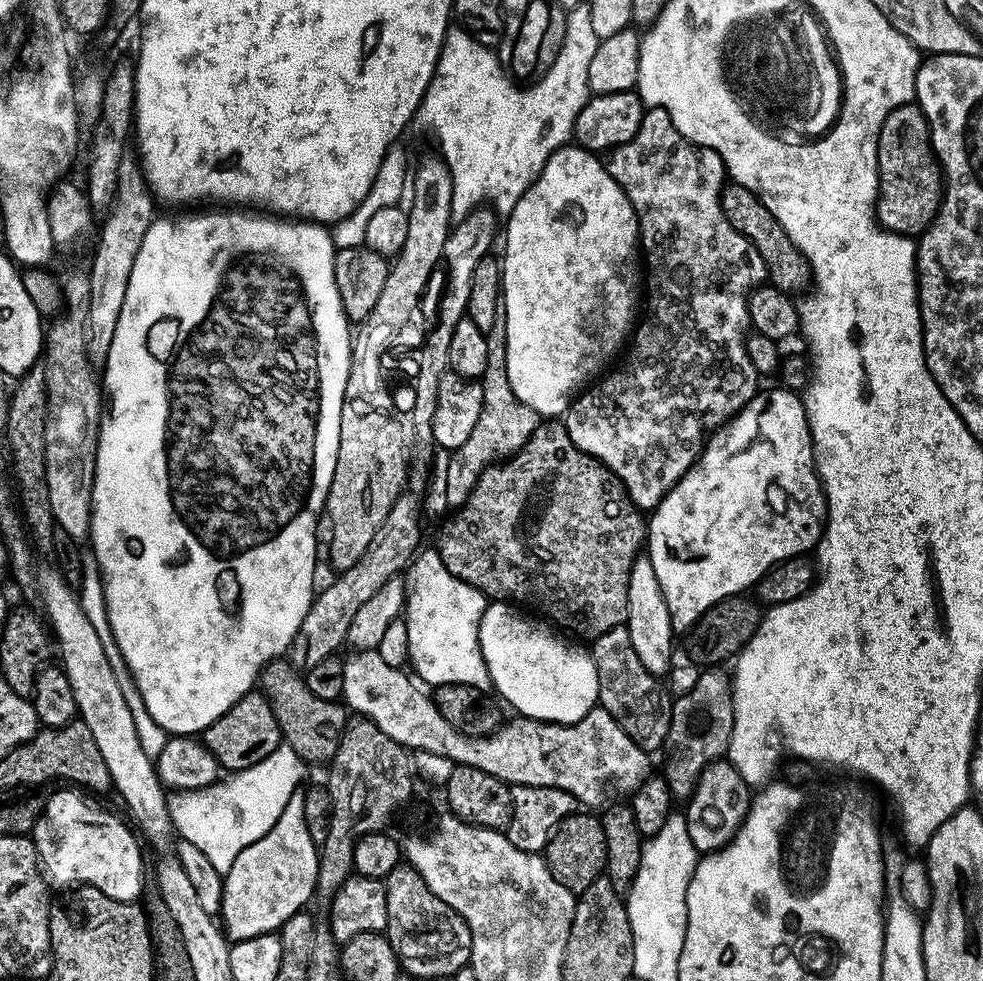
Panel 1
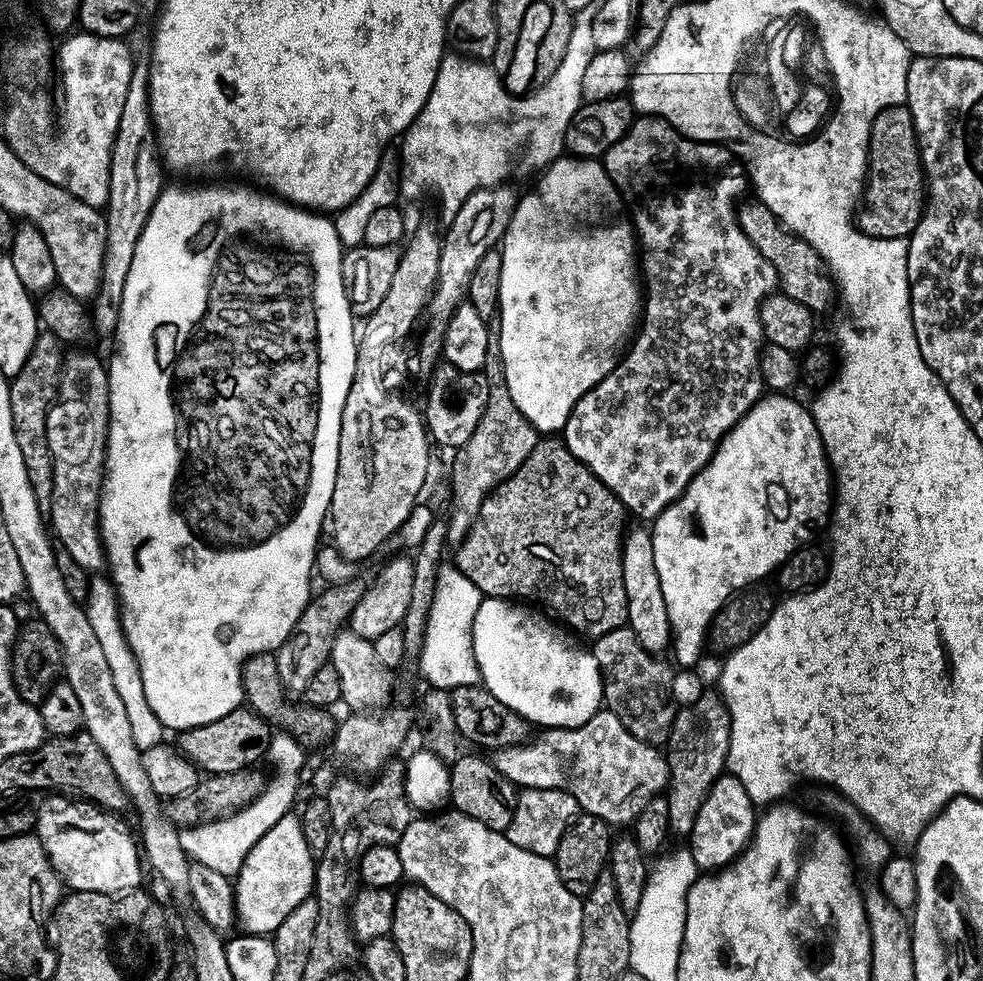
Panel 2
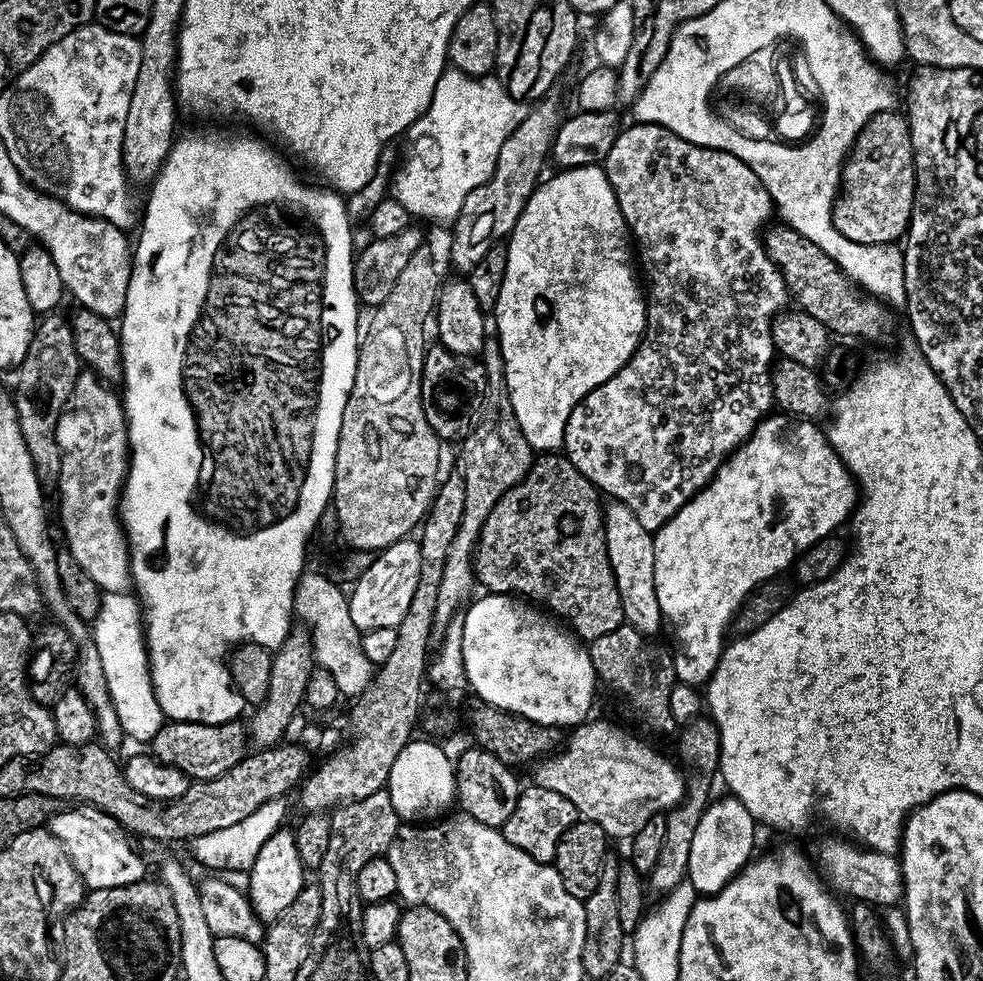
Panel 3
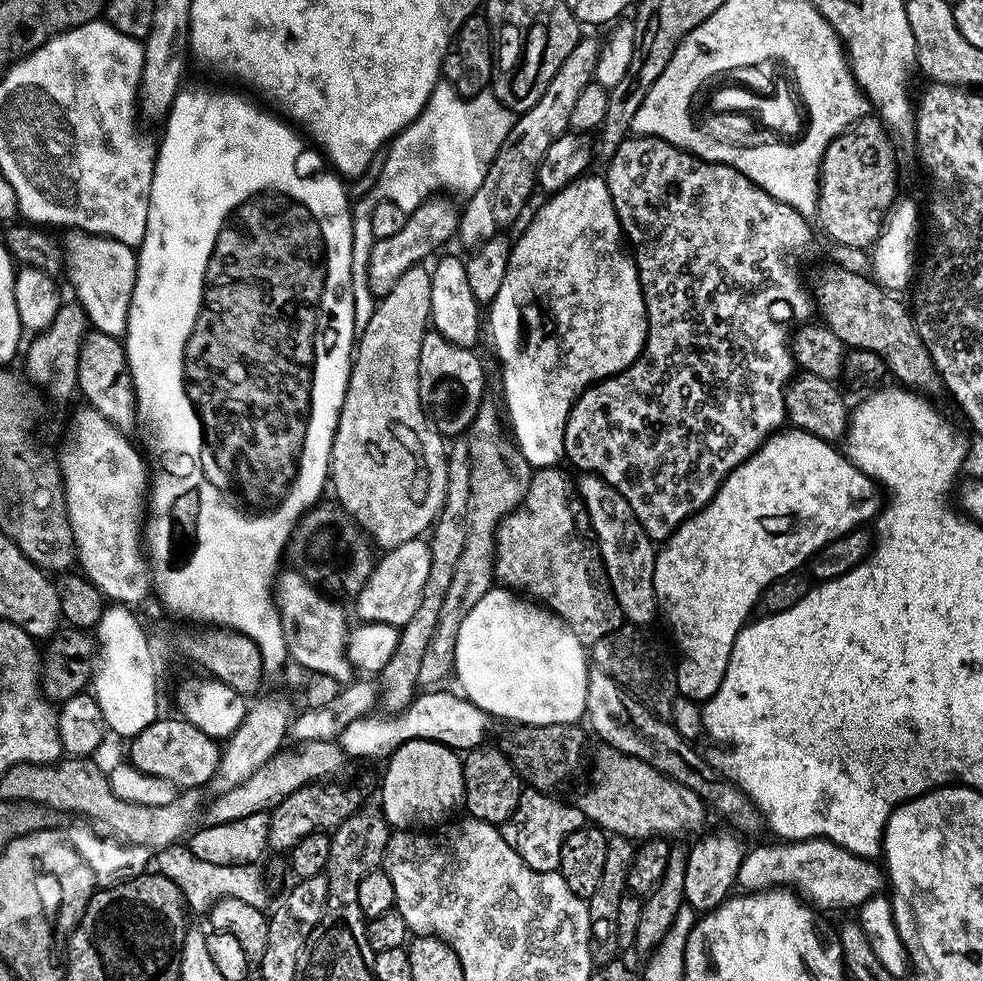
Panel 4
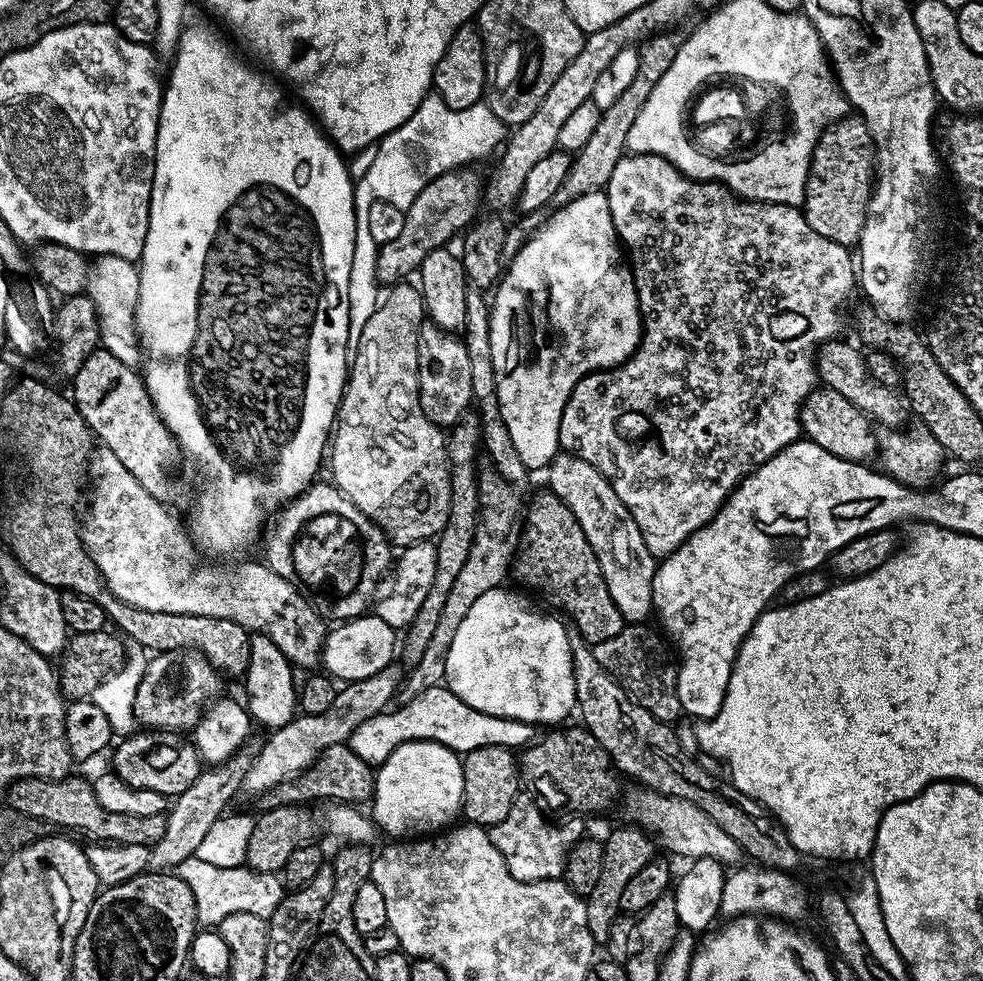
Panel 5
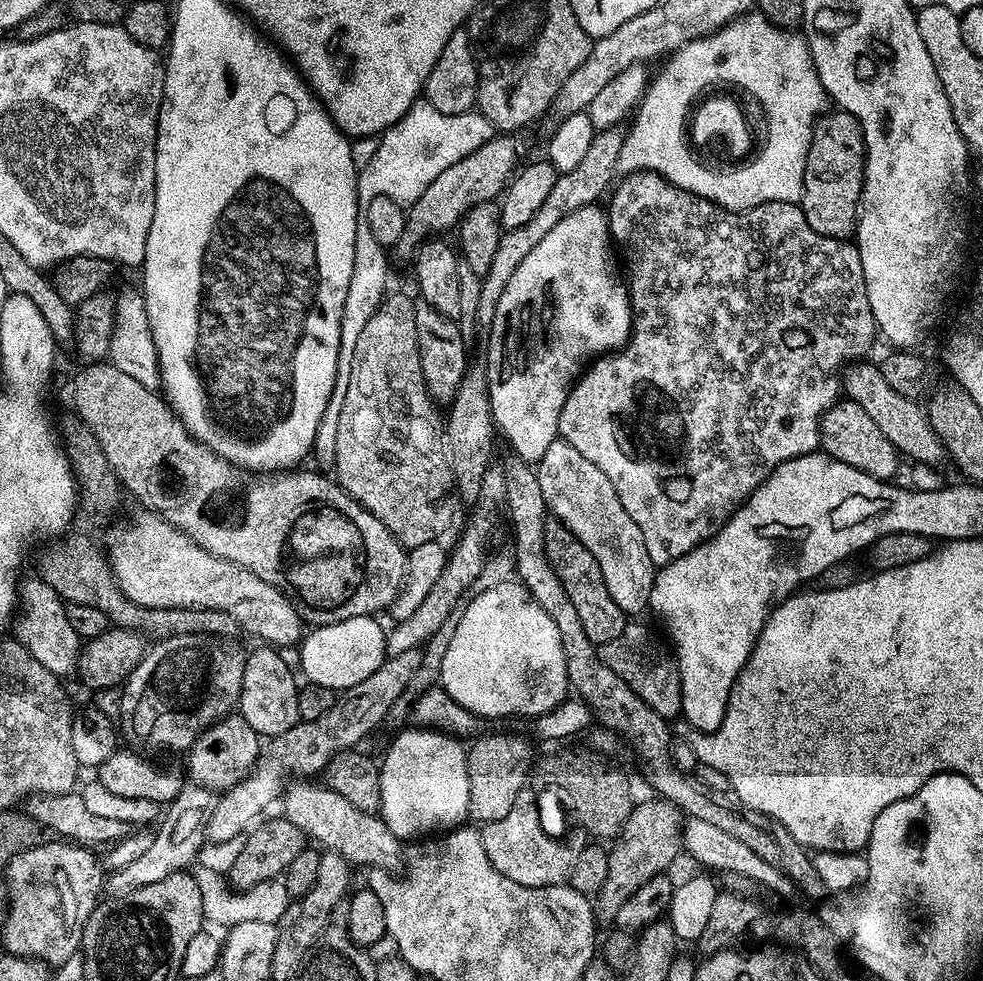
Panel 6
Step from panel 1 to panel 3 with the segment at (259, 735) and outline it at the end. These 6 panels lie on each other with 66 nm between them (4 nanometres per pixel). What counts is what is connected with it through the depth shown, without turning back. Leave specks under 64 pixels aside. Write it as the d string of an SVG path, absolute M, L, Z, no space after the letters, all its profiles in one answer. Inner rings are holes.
M178 720L165 723L163 728L154 734L150 742L150 755L155 760L161 760L166 766L174 766L180 772L185 772L189 781L213 780L226 770L230 770L246 755L244 743L250 740L249 733L243 723L231 724L199 724Z

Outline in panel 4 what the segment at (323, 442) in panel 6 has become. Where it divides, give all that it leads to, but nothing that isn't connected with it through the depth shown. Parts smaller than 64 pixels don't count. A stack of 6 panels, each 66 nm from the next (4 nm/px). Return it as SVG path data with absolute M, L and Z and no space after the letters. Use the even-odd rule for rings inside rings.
M440 82L416 121L391 141L390 147L383 153L384 165L372 188L372 196L362 197L360 203L351 207L351 284L355 300L355 328L358 332L368 325L376 305L376 298L368 284L370 250L375 244L370 214L376 201L389 200L402 211L410 213L422 206L430 196L443 192L471 194L478 190L506 134L510 134L513 119L512 109L505 108L491 91L485 90L476 96L459 96L451 84Z

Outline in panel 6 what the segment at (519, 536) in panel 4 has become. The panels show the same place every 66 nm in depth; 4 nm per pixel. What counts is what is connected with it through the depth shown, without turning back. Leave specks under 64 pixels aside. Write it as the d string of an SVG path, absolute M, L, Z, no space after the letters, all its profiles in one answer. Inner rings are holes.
M559 522L547 525L545 552L566 590L566 594L570 594L570 602L574 602L574 610L578 610L578 618L582 618L586 638L590 638L590 642L597 646L618 638L618 634L622 634L624 629L626 614L618 606L618 602L614 602L614 598L610 598L610 590L606 590L606 582L602 578L602 570L598 566L594 554L590 554L590 550L586 550L586 546L582 546L582 542L578 542L576 535Z

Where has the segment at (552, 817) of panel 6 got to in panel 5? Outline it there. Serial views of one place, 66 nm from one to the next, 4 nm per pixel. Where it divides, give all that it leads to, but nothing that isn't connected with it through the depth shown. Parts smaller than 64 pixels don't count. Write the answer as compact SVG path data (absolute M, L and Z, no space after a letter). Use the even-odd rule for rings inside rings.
M568 726L549 731L552 733L545 740L537 739L519 753L518 763L523 783L532 787L531 795L545 809L569 808L572 811L569 813L572 814L604 812L615 802L616 795L617 800L621 795L620 784L616 781L617 769L608 756L608 751L587 728L564 727Z

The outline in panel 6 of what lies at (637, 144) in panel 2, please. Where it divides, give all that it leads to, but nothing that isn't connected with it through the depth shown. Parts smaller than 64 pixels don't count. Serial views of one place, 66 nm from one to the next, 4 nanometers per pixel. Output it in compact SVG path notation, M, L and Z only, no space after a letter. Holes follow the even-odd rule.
M629 172L623 179L624 181L620 185L618 185L619 183L615 185L615 188L617 187L616 193L614 193L615 188L611 193L611 196L613 195L612 201L606 204L606 215L611 239L615 241L618 248L618 243L620 243L620 248L624 251L624 260L628 263L626 283L632 305L632 335L629 336L627 345L619 349L615 354L604 354L591 361L583 375L573 384L560 411L558 436L559 439L570 442L570 446L574 446L574 450L578 450L578 454L582 454L582 458L594 462L594 466L598 466L598 470L602 470L602 474L606 474L606 478L610 478L610 482L614 486L614 490L618 494L626 514L630 514L630 518L634 518L638 530L642 530L642 542L646 546L646 554L650 554L653 565L663 566L682 558L682 554L694 550L705 540L710 539L724 525L724 521L747 500L749 494L772 473L777 464L793 460L799 456L805 456L808 452L814 452L820 448L820 417L824 415L824 411L827 408L832 407L833 404L841 399L842 369L857 358L867 357L864 355L871 350L872 343L878 340L878 329L866 294L866 278L862 274L862 258L860 257L860 251L856 249L855 243L848 238L839 240L838 238L830 238L815 232L810 226L810 222L806 222L804 211L800 209L799 203L787 204L786 202L775 200L769 204L760 204L757 208L748 208L744 212L729 212L728 209L722 208L719 204L714 204L706 198L695 196L692 192L676 188L657 172Z

